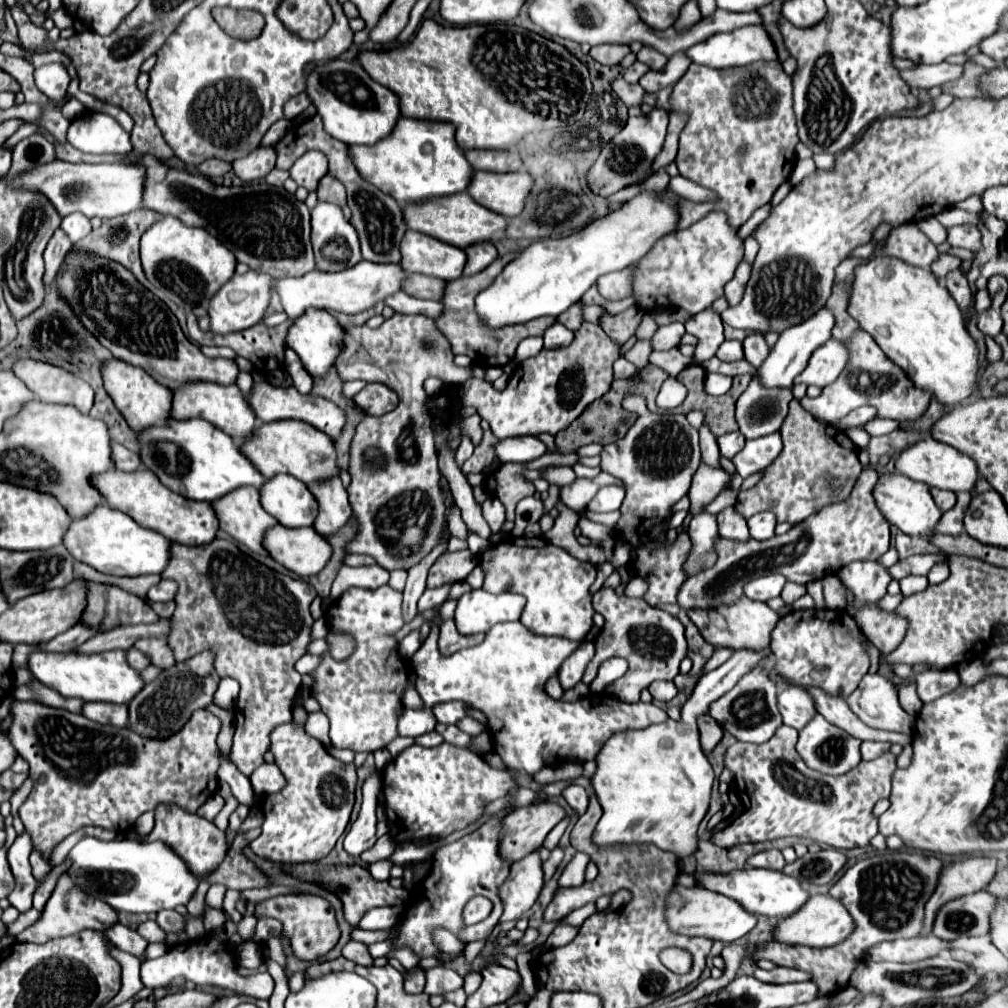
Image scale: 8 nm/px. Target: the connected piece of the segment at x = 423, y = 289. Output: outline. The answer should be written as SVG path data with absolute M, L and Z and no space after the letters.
M409 273L407 281L405 281L405 293L419 297L419 299L439 301L439 297L443 297L443 285L447 285L447 281L443 281L443 279L435 279L435 277L427 277L427 275L419 275L419 273Z

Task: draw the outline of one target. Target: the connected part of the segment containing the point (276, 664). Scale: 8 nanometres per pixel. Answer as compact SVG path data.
M215 539L207 545L179 545L171 543L171 561L163 569L163 579L173 579L179 585L175 603L173 631L167 639L175 653L175 661L185 661L203 649L215 649L215 669L219 677L233 677L241 683L235 709L235 737L231 749L231 761L243 775L251 775L259 765L265 763L263 755L271 747L271 729L291 721L291 707L301 689L301 675L295 671L297 659L307 653L311 643L313 617L309 613L311 601L317 597L315 589L301 579L277 573L267 565L255 561L251 555L243 553L233 541Z

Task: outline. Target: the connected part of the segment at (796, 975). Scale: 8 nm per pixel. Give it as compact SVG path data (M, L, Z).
M775 967L771 971L755 969L755 977L763 983L795 983L795 981L809 981L811 973L801 973L801 969Z

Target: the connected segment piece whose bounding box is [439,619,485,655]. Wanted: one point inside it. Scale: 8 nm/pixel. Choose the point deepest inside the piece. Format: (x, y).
(450, 641)

